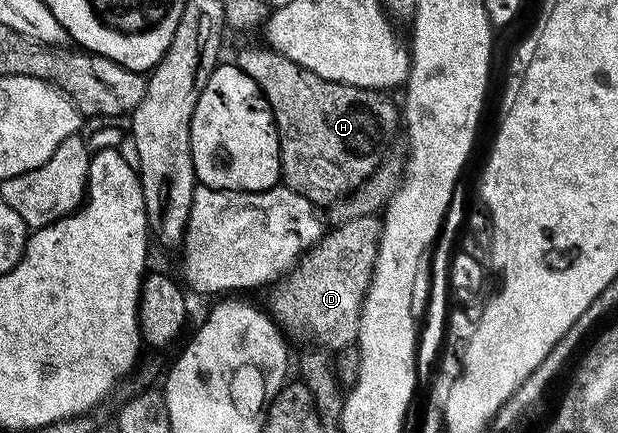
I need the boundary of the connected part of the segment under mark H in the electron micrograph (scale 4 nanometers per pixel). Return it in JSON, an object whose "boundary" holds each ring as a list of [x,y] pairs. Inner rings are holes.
{"boundary":[[[266,46],[241,49],[237,63],[242,72],[257,82],[271,107],[279,135],[281,180],[286,187],[309,198],[313,205],[330,206],[364,184],[379,169],[388,155],[387,147],[395,131],[401,128],[401,112],[387,97],[390,95],[373,88],[358,88],[326,80],[313,74],[313,70],[305,70],[305,66],[297,66],[297,62],[289,62],[289,58]]]}

